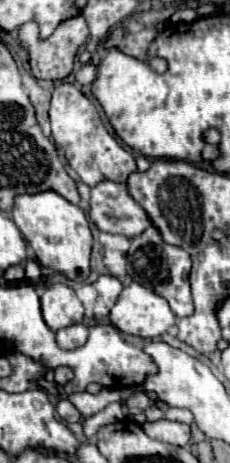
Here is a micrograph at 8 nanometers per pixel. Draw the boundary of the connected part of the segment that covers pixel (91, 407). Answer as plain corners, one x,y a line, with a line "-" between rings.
103,387
101,393
97,393
97,395
91,395
91,393
87,393
87,391
83,391
83,393
73,393
73,395
69,397
69,401
79,409
81,417
87,419
87,417
99,413
105,405
109,405
109,403
113,403
113,401
119,401
119,391
117,391
117,389
105,389
105,387

